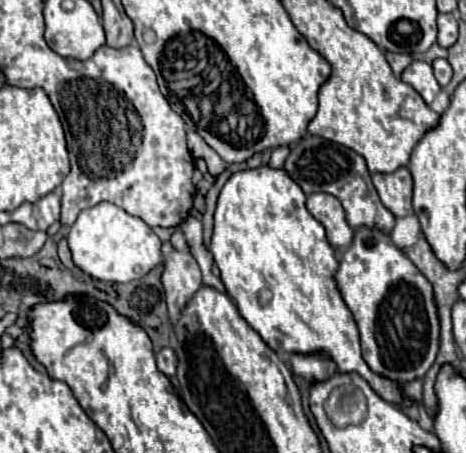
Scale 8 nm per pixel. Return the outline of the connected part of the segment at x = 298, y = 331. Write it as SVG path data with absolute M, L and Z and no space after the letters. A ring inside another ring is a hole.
M260 165L256 169L244 169L230 175L218 195L210 253L222 273L222 281L228 293L236 299L240 315L268 343L270 349L280 355L290 351L314 353L322 349L338 363L340 371L356 371L386 401L396 405L410 405L410 401L400 395L400 389L394 381L372 373L362 359L360 337L354 317L350 317L350 309L346 309L338 287L334 285L334 269L338 269L334 249L326 239L324 225L308 213L306 195L302 193L300 185L292 181L284 169Z

